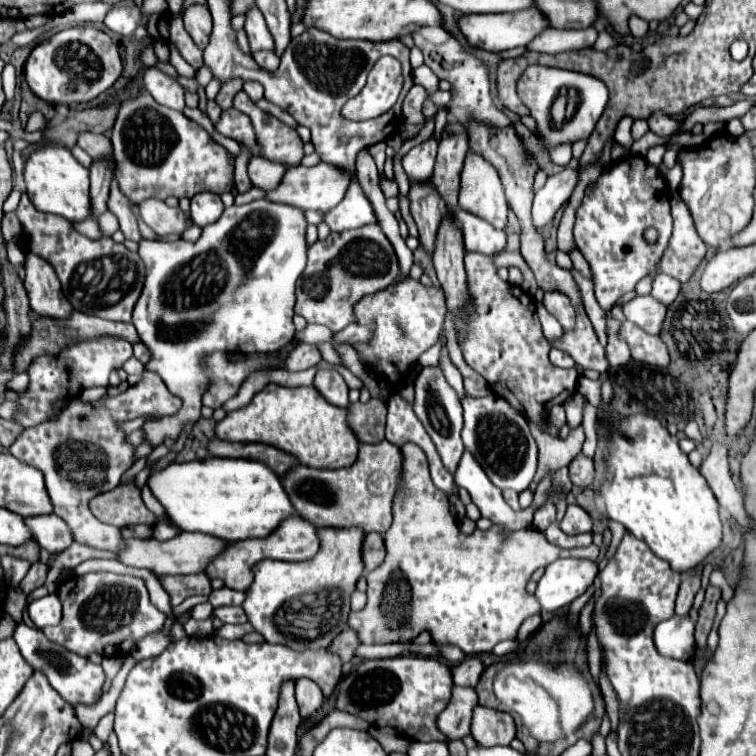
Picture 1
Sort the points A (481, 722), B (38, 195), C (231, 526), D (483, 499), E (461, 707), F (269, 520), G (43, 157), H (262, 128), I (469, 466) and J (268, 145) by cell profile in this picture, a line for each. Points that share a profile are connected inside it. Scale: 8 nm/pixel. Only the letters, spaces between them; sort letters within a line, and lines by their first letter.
A
B G
C F
D I
E
H J

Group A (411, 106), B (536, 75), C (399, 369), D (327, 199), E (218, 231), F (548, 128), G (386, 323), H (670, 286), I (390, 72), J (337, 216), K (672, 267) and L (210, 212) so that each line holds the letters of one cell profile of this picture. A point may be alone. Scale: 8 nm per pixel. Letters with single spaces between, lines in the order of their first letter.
A
B F
C G
D
E
H
I
J
K
L

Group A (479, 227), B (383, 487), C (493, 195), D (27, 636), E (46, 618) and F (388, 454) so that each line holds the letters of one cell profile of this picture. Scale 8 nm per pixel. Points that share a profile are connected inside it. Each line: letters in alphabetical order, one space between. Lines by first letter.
A
B F
C
D
E

